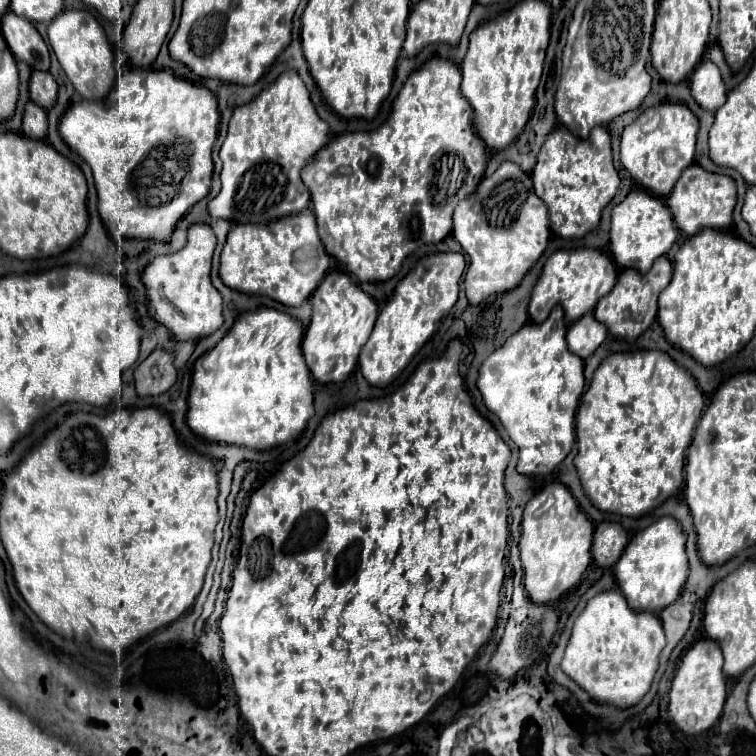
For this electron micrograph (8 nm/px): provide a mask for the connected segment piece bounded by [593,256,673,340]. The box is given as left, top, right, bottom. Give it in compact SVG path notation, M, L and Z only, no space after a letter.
M667 256L659 258L659 262L655 262L655 266L647 274L639 274L639 270L623 270L619 274L619 282L615 284L615 288L597 302L593 316L599 322L603 322L613 336L625 340L637 340L655 320L657 296L669 284L671 274L673 266Z

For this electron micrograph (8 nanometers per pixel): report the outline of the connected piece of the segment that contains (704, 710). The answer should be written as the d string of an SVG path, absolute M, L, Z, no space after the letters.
M701 638L681 658L675 678L671 682L671 692L669 692L671 718L685 734L699 734L703 730L709 730L723 712L725 696L727 696L727 686L723 674L721 648L717 646L715 640Z

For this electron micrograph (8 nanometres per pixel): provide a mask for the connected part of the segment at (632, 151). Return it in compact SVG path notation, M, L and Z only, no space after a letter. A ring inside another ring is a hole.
M665 102L647 108L635 122L625 126L619 144L619 160L631 178L655 196L667 196L683 168L693 164L699 118L681 102Z

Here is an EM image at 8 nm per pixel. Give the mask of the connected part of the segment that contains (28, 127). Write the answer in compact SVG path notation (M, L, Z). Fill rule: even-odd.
M27 102L25 106L23 134L33 140L43 140L47 136L47 112L35 102Z

